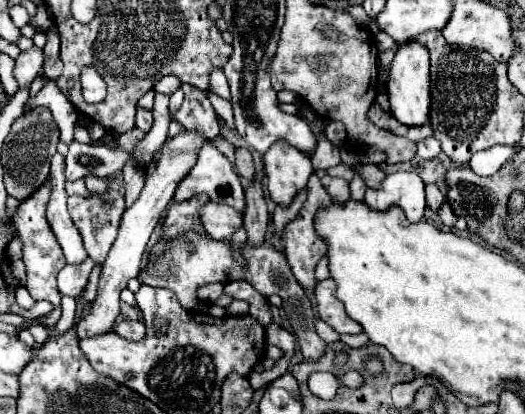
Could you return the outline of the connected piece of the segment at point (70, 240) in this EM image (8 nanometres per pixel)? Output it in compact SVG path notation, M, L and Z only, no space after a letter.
M55 152L51 160L51 172L49 172L49 182L51 182L51 196L47 202L47 220L51 230L55 232L63 254L69 264L79 264L87 258L85 246L81 244L81 234L77 232L69 212L67 212L67 194L65 194L65 158L63 154Z

